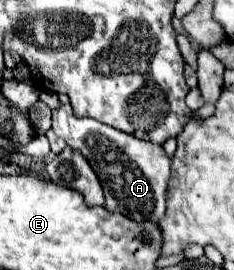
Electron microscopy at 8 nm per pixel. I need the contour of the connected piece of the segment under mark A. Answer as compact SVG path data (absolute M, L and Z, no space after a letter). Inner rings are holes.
M68 108L68 128L62 130L58 124L58 110L52 114L52 130L62 136L68 146L78 150L96 172L106 198L106 210L120 212L136 222L160 222L166 210L166 184L170 178L170 158L164 154L160 144L138 140L116 128L110 128L92 118L76 118Z

